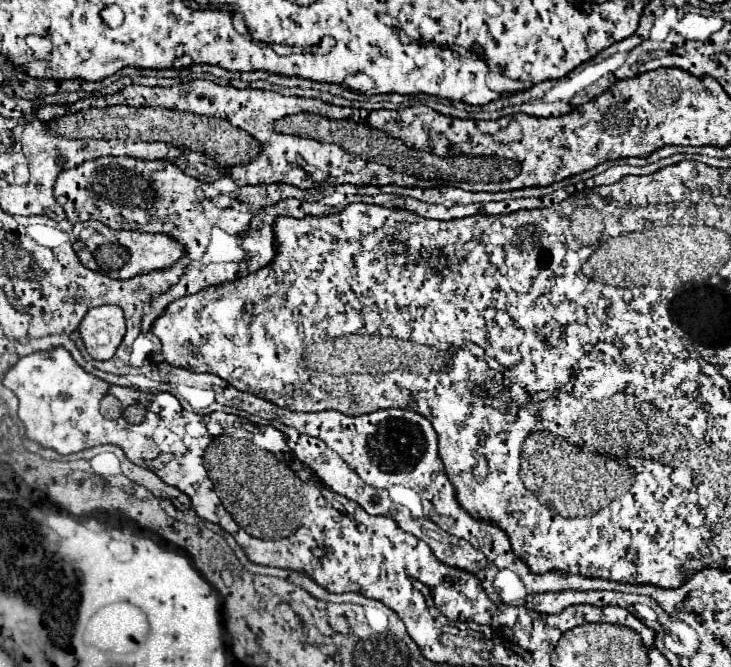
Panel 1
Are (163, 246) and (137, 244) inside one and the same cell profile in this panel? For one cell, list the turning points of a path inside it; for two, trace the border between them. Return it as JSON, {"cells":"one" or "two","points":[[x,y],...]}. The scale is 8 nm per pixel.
{"cells":"one","points":[[150,246]]}

